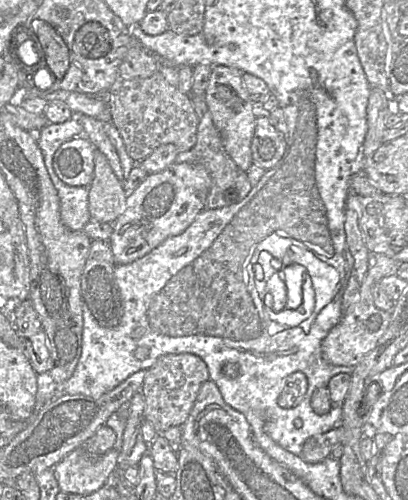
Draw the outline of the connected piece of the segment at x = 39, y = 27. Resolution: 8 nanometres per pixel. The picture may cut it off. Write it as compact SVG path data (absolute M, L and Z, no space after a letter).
M29 16L23 29L29 36L37 34L47 68L61 79L69 68L69 49L62 37L47 22Z

